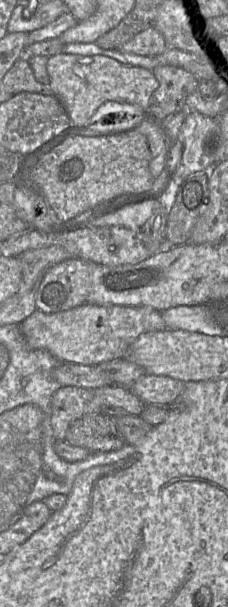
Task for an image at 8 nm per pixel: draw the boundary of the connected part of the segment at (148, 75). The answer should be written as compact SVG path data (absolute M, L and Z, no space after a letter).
M58 53L50 56L47 62L50 77L49 87L53 95L64 106L71 127L86 127L91 118L100 110L115 110L114 115L127 115L128 123L135 117L148 117L149 101L158 88L158 81L152 71L122 64L103 55L81 56Z

